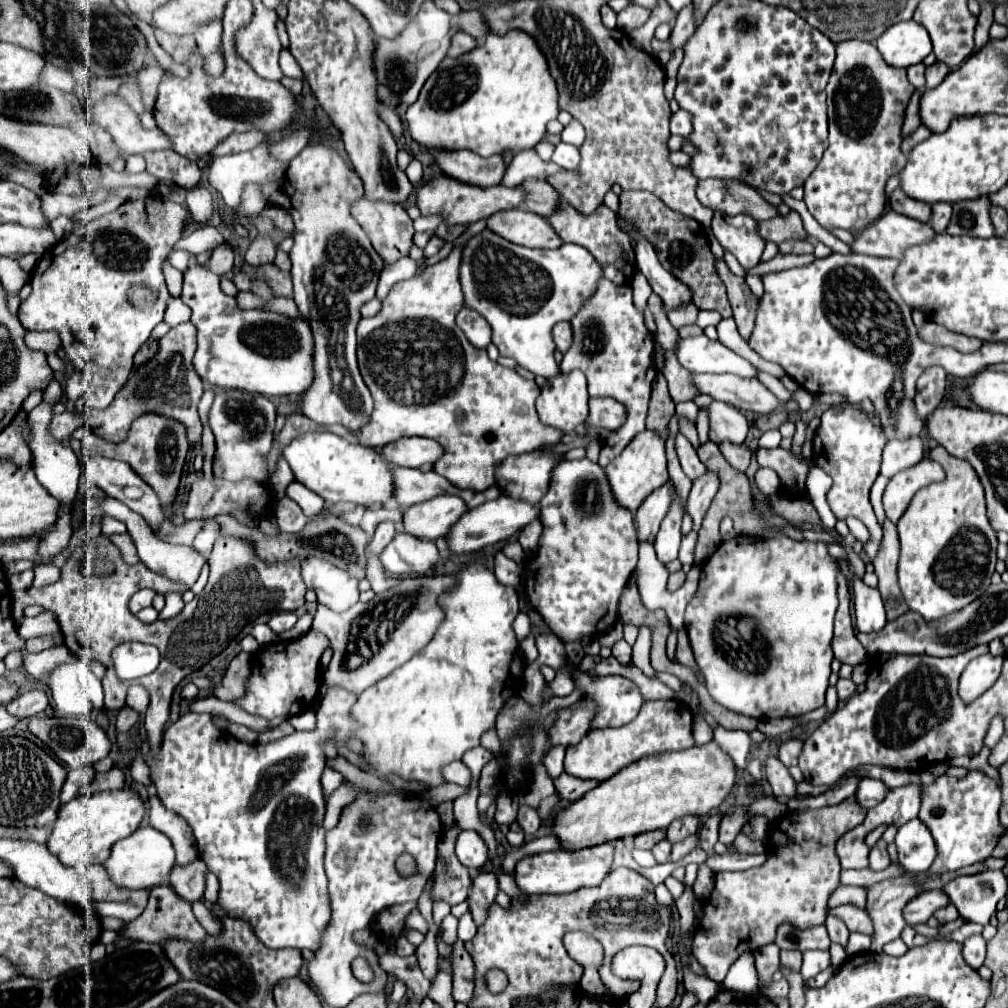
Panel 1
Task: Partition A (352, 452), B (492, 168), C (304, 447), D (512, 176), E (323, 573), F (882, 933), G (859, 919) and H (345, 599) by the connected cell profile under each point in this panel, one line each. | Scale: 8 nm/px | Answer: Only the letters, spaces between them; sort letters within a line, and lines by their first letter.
A C
B
D
E H
F
G

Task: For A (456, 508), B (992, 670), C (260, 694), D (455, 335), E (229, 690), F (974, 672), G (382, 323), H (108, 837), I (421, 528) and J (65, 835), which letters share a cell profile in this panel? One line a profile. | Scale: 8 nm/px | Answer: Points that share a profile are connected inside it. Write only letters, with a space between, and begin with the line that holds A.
A I
B F
C
D G
E
H J

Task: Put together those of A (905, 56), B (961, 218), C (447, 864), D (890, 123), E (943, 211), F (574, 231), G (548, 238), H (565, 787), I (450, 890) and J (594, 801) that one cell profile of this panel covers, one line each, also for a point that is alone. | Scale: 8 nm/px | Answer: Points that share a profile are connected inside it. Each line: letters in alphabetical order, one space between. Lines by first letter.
A
B
C I
D
E
F
G
H
J

